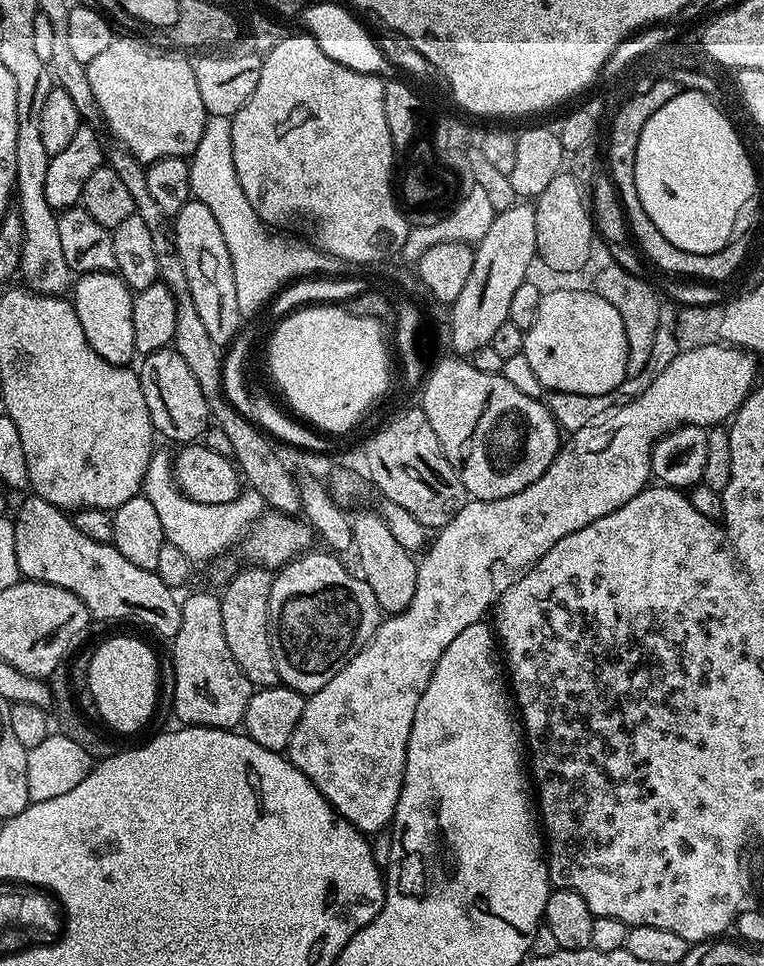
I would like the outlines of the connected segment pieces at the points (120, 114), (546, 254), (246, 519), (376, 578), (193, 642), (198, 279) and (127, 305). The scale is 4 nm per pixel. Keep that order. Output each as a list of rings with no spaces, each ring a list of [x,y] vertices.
[[[117,35],[86,66],[103,123],[108,123],[116,135],[115,143],[145,166],[171,156],[191,157],[202,139],[209,114],[202,106],[192,65],[191,59],[147,52],[134,41]]]
[[[561,170],[558,175],[550,181],[550,186],[542,190],[542,194],[535,197],[534,207],[536,209],[536,255],[554,270],[579,272],[586,269],[588,259],[592,256],[592,236],[594,240],[594,225],[589,205],[582,198],[578,190],[578,182],[574,182],[571,171]]]
[[[160,450],[153,451],[150,466],[144,475],[142,494],[153,504],[154,510],[158,510],[165,541],[178,546],[178,550],[185,552],[186,558],[190,558],[193,565],[200,566],[207,560],[222,555],[232,543],[233,547],[252,527],[253,522],[264,515],[266,505],[262,494],[244,490],[230,502],[211,506],[190,506],[188,497],[180,491],[176,479],[172,477],[172,462],[171,455],[167,456]]]
[[[376,510],[352,516],[352,542],[354,553],[360,559],[359,575],[370,586],[370,590],[374,590],[381,613],[395,614],[406,610],[406,606],[410,606],[410,598],[414,598],[414,586],[418,582],[417,557],[395,540],[394,534],[390,534],[390,526],[386,526]]]
[[[192,592],[183,597],[180,605],[182,626],[178,626],[178,634],[171,637],[172,644],[172,708],[176,711],[179,723],[184,726],[198,728],[235,729],[246,714],[246,706],[253,694],[253,686],[242,674],[238,662],[234,662],[234,654],[230,654],[230,646],[226,646],[226,634],[222,631],[222,606],[219,595],[212,592]]]
[[[190,199],[186,206],[176,211],[172,224],[172,235],[176,237],[178,254],[182,258],[182,266],[186,266],[186,282],[190,286],[190,298],[194,298],[194,306],[198,309],[198,318],[202,318],[202,326],[206,326],[206,334],[210,334],[210,342],[217,346],[228,346],[241,334],[242,317],[238,310],[238,290],[234,282],[234,266],[230,262],[230,250],[226,250],[226,238],[222,238],[222,229],[214,214],[202,202]]]
[[[86,272],[75,277],[70,288],[70,299],[82,322],[86,333],[86,342],[106,362],[111,364],[131,365],[137,355],[134,344],[133,319],[131,317],[134,292],[128,288],[126,281],[116,272]]]

